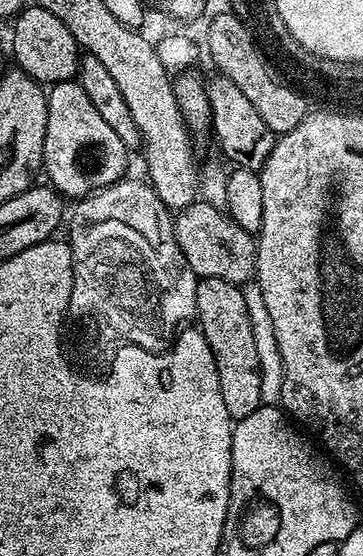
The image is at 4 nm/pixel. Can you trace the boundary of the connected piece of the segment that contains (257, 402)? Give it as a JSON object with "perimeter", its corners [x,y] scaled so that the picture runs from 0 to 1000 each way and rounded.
{"perimeter":[[[576,498],[540,507],[540,567],[545,588],[562,599],[562,612],[579,617],[579,631],[601,660],[601,689],[612,703],[612,725],[623,725],[623,739],[639,748],[642,759],[678,754],[678,746],[700,746],[727,721],[722,710],[722,667],[711,646],[711,617],[700,617],[700,588],[689,581],[689,559],[678,552],[672,522],[658,513],[636,513],[623,502],[579,502]]]}

